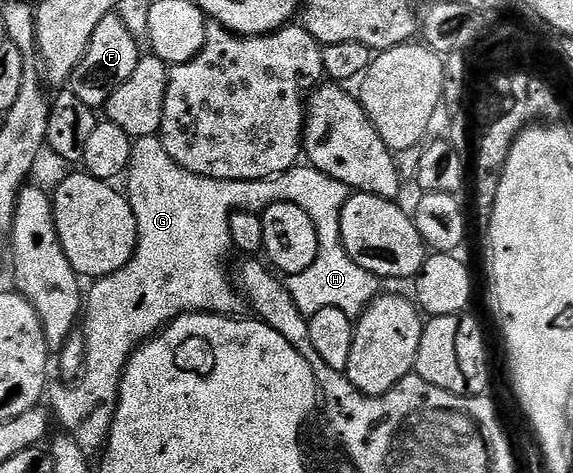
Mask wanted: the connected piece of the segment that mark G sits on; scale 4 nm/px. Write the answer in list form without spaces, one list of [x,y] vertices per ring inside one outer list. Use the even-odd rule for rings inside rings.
[[[160,137],[138,138],[133,144],[133,155],[129,161],[127,171],[127,179],[129,178],[129,190],[127,189],[127,197],[131,208],[135,212],[135,224],[137,225],[137,250],[131,256],[131,260],[123,268],[119,268],[119,272],[111,272],[106,278],[98,278],[92,283],[93,286],[88,287],[87,297],[83,302],[83,333],[85,335],[85,363],[81,369],[79,377],[72,384],[61,384],[65,386],[50,385],[47,390],[48,409],[51,411],[52,417],[62,426],[64,433],[68,437],[75,440],[75,444],[79,444],[81,451],[86,456],[97,456],[102,453],[103,447],[109,441],[109,433],[111,432],[111,424],[115,420],[115,412],[117,411],[117,397],[119,397],[119,388],[121,387],[121,377],[125,371],[125,365],[128,364],[129,358],[137,350],[142,342],[149,341],[154,334],[165,329],[169,323],[176,318],[182,318],[184,314],[224,314],[226,316],[238,313],[237,310],[242,299],[232,282],[227,276],[224,264],[228,254],[231,254],[232,242],[230,240],[230,216],[234,210],[251,210],[254,212],[263,212],[272,202],[294,202],[299,208],[303,208],[303,212],[312,214],[315,228],[319,226],[338,226],[341,223],[341,213],[345,207],[345,202],[349,199],[350,189],[344,186],[339,180],[335,180],[331,176],[327,176],[323,172],[319,172],[314,166],[308,164],[298,164],[292,166],[287,172],[276,174],[275,176],[267,176],[263,180],[247,180],[240,182],[239,180],[219,180],[218,178],[204,178],[198,174],[187,172],[175,160],[171,160],[171,156],[161,146]]]

